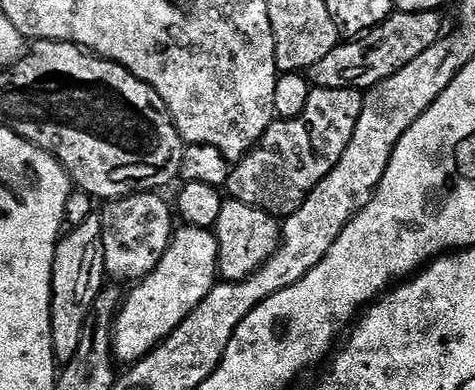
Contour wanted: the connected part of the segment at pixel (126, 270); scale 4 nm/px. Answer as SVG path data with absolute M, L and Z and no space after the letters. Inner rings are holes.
M155 191L131 193L128 197L116 197L108 200L101 209L103 218L103 268L106 276L115 281L138 283L148 277L161 263L165 251L171 242L173 209L167 201Z

